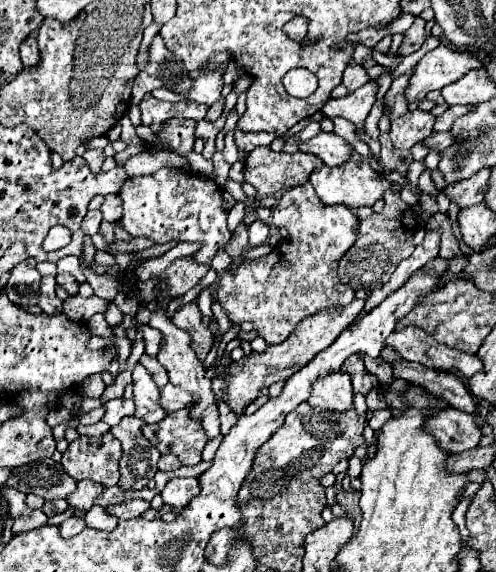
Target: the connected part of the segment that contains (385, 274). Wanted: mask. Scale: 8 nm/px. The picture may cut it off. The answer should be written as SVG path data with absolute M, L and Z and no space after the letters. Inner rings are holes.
M387 188L383 194L385 206L379 214L373 214L361 220L359 238L343 256L337 272L343 284L349 284L353 290L373 290L385 284L395 272L397 264L411 256L413 252L413 234L417 232L417 220L413 218L413 208L401 200L401 194L393 188Z

